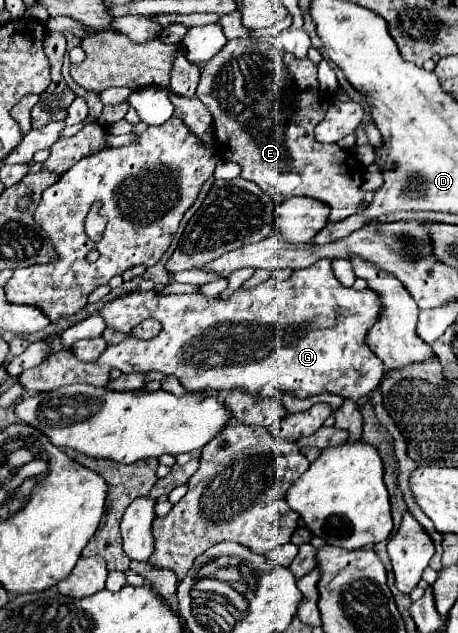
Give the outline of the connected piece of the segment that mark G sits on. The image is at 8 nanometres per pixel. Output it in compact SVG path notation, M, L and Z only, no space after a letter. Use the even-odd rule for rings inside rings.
M319 259L311 267L293 271L287 281L275 281L269 277L261 285L241 291L237 289L233 297L227 301L217 297L207 297L201 293L189 293L189 295L155 295L155 291L147 293L129 293L125 297L117 297L99 311L99 315L105 319L107 327L113 327L117 331L127 333L127 337L117 343L109 345L99 361L95 363L83 363L70 350L62 350L59 353L51 353L43 363L39 363L33 369L23 371L19 375L19 383L25 389L31 391L51 391L59 389L63 385L71 383L89 383L89 385L107 385L109 383L109 371L115 367L121 373L147 373L147 371L161 371L165 375L173 375L179 379L179 383L185 387L185 391L233 391L241 389L257 397L275 397L281 395L295 395L297 399L307 399L311 395L319 395L321 385L341 385L343 389L335 389L343 399L357 401L361 397L371 395L383 375L385 367L383 361L367 347L363 345L363 337L367 333L367 327L375 323L379 317L379 297L371 293L369 289L355 291L351 287L343 287L331 269L331 259ZM155 317L163 329L153 339L137 339L129 333L133 327L137 327L143 319ZM347 385L353 387L353 395Z

